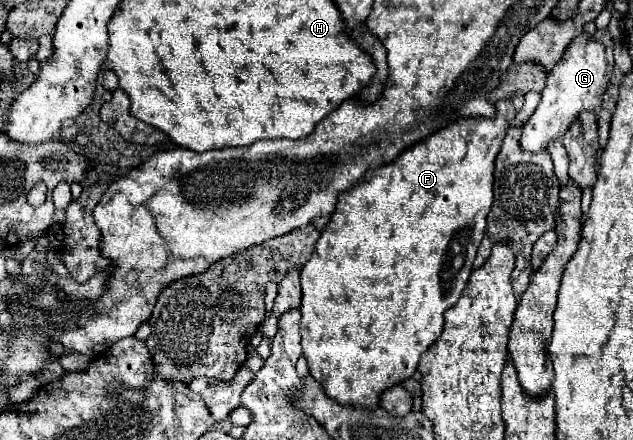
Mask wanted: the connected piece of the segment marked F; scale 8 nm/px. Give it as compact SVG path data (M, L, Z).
M500 100L496 104L496 118L488 120L488 118L468 118L468 120L460 120L432 136L428 136L426 140L410 146L408 150L404 150L394 162L384 164L376 170L368 170L364 174L364 178L352 186L350 190L342 192L338 196L338 204L336 210L328 222L328 226L322 230L322 236L318 238L314 252L310 256L310 260L304 264L304 268L300 270L300 283L302 290L302 298L300 304L300 312L302 319L300 322L300 330L302 330L302 348L304 348L304 358L308 362L310 368L310 376L324 388L326 396L336 400L342 406L350 406L356 410L370 410L374 412L380 406L380 396L384 390L402 384L404 380L408 380L420 362L420 356L424 354L424 350L428 350L430 344L434 344L438 340L438 336L442 334L442 326L444 326L444 312L456 304L456 300L460 298L470 272L472 272L472 262L474 256L478 252L478 246L482 242L484 236L484 228L486 228L486 216L490 212L492 206L492 184L494 184L494 158L502 146L502 140L506 136L506 130L510 126L510 120L514 118L516 110L512 106L512 100Z

